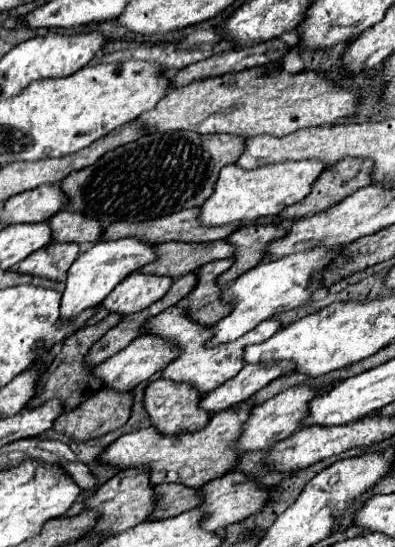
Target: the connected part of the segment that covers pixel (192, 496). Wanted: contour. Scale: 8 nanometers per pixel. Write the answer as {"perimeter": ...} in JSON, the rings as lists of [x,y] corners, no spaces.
{"perimeter":[[[182,483],[156,485],[156,495],[160,501],[156,505],[156,511],[150,515],[150,519],[174,517],[202,505],[202,495],[198,493],[198,489],[190,489]]]}

